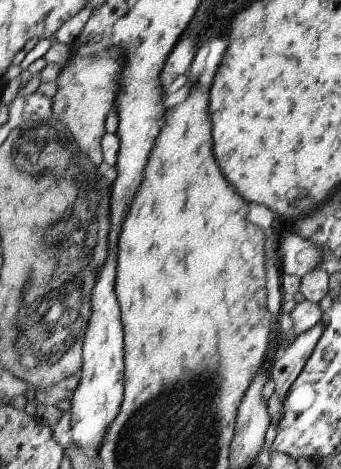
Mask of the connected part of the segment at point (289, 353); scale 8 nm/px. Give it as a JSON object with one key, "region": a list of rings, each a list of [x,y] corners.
{"region":[[[321,321],[315,327],[311,327],[310,331],[297,336],[286,348],[281,359],[277,360],[271,367],[268,377],[275,383],[275,391],[271,398],[266,401],[270,414],[271,435],[278,430],[287,391],[297,380],[303,367],[305,367],[305,363],[307,363],[311,353],[319,343],[319,339],[325,331],[325,324]]]}

